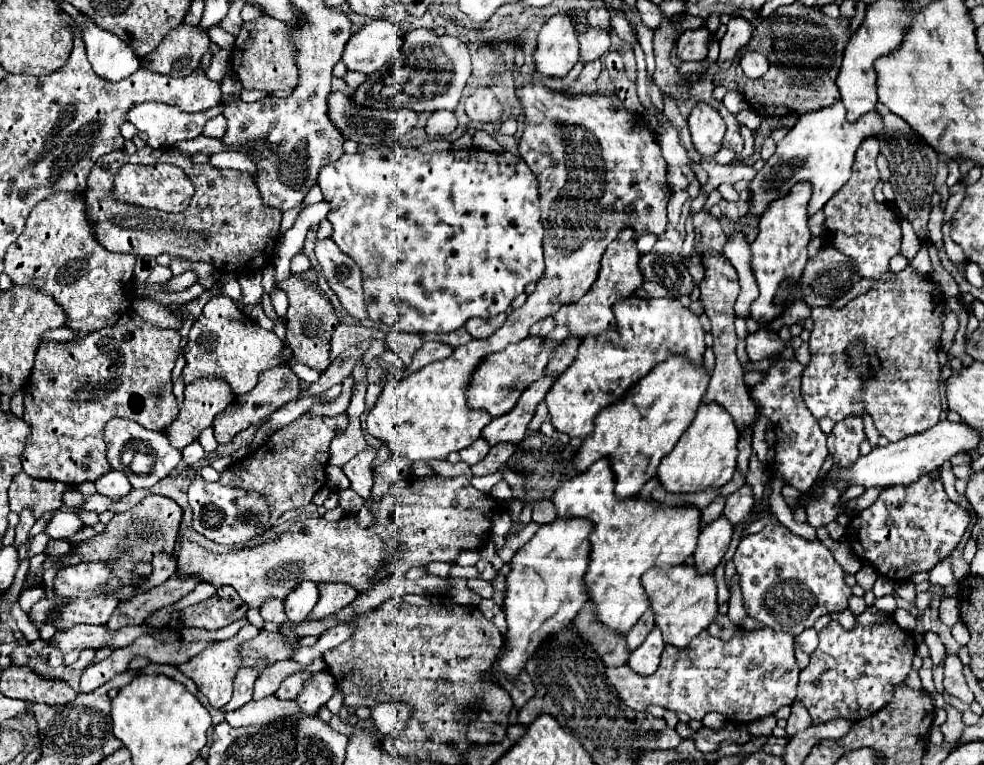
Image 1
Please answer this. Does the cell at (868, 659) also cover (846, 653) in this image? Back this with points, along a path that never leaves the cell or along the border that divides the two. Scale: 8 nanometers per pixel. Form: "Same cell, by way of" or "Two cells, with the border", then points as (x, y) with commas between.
Same cell, by way of (859, 650)

